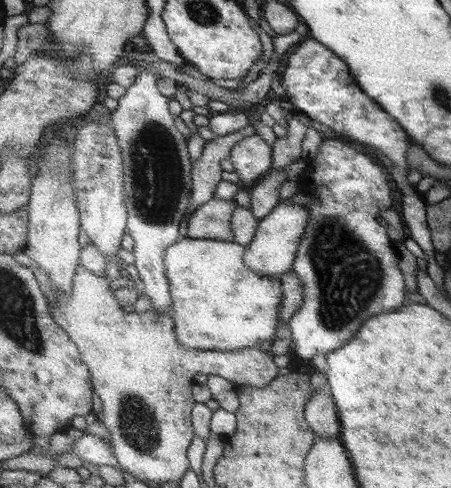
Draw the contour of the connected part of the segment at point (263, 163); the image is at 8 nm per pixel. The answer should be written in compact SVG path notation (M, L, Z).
M250 135L239 140L229 152L229 159L242 184L260 180L264 172L270 170L270 148L258 135Z

